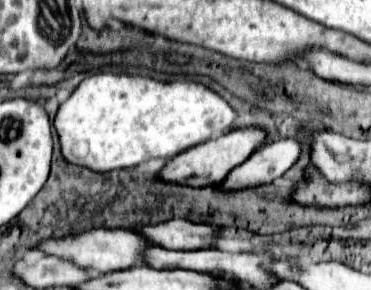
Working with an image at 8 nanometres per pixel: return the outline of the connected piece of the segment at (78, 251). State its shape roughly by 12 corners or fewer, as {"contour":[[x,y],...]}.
{"contour":[[92,228],[38,250],[94,274],[142,264],[150,244],[130,230]]}

